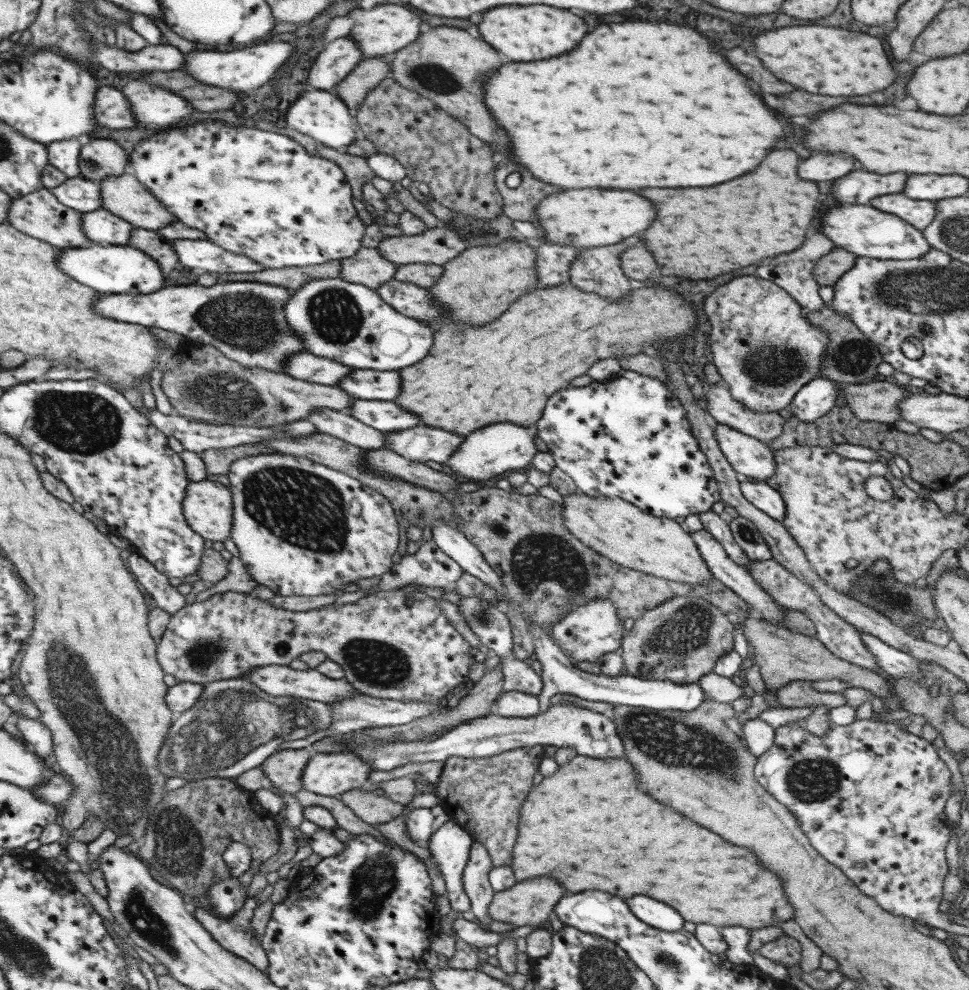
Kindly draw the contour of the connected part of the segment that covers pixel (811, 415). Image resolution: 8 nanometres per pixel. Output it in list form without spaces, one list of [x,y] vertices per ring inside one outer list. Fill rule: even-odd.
[[[818,377],[807,382],[792,399],[788,408],[802,422],[821,419],[840,403],[838,382]]]

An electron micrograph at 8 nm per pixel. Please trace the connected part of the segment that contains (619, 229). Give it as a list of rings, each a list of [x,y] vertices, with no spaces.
[[[584,188],[584,190],[568,190],[543,198],[535,210],[537,226],[542,228],[550,243],[576,246],[582,249],[618,244],[624,238],[630,238],[642,230],[646,230],[656,210],[652,202],[630,192],[630,190],[600,190],[600,188]]]

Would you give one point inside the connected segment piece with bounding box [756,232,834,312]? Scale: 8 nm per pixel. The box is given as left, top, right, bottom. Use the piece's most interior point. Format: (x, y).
(799, 281)

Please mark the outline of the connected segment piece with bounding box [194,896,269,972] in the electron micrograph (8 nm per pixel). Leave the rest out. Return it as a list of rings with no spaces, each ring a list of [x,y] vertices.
[[[258,896],[246,898],[242,908],[227,919],[221,919],[198,906],[194,908],[194,916],[222,947],[266,972],[269,960],[251,925],[257,901]]]

